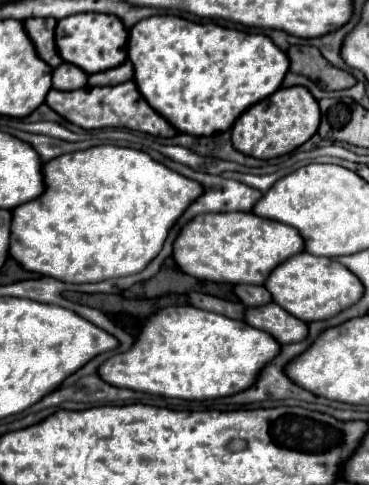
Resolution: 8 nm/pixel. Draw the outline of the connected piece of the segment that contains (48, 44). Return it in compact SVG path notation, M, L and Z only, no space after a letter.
M34 17L34 19L28 19L24 21L24 27L26 27L26 33L30 35L30 39L34 41L36 45L36 51L38 55L50 65L50 67L58 67L64 63L64 59L60 57L58 49L56 49L56 43L54 43L54 29L56 29L56 19L40 19L40 17Z

